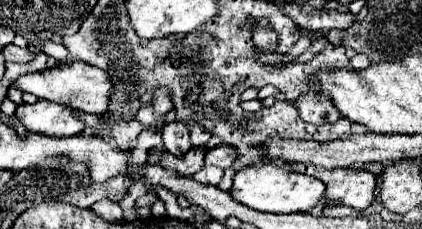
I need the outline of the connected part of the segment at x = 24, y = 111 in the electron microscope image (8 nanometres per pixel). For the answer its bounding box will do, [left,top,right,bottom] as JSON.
[17,100,85,136]

